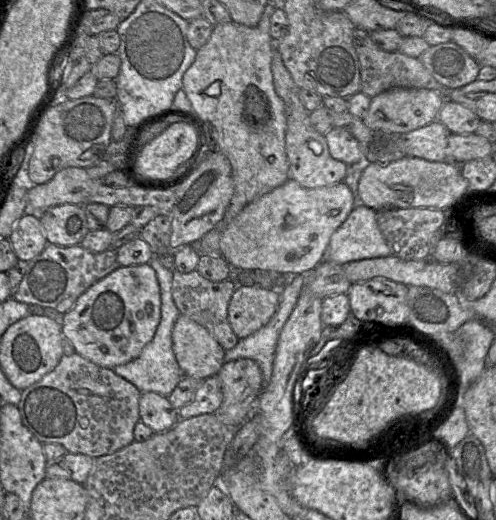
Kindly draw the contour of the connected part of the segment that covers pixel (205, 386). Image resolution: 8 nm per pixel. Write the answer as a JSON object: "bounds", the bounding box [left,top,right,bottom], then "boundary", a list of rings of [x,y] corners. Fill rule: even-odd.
{"bounds":[180,375,223,419],"boundary":[[[217,375],[204,379],[194,398],[180,410],[180,419],[218,412],[223,402],[221,381]]]}

